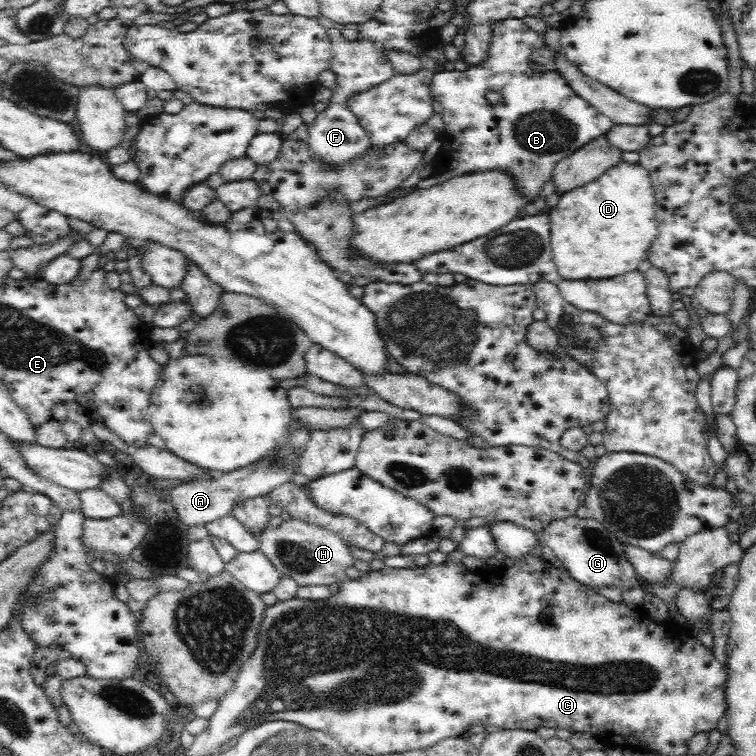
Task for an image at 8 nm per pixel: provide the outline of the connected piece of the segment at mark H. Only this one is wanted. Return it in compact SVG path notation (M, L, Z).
M297 518L283 521L278 528L264 528L260 534L260 550L281 572L281 576L293 578L298 587L326 586L342 582L346 568L354 564L350 546L344 539L327 528L310 524Z

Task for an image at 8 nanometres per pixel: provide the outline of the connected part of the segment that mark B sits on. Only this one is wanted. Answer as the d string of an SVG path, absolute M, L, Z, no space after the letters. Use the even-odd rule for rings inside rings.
M522 19L496 21L492 24L492 40L486 60L476 66L468 66L464 71L440 71L434 74L431 95L433 100L438 100L444 107L440 114L444 130L434 150L437 158L435 171L429 177L421 179L416 189L431 188L462 174L500 168L510 174L520 195L531 203L541 196L544 184L551 178L556 163L574 155L574 152L592 140L605 136L613 128L609 118L578 96L555 68L552 71L535 71L528 65L532 51L543 46L544 42L544 35L532 31ZM489 90L500 94L496 105L492 105L484 97Z

